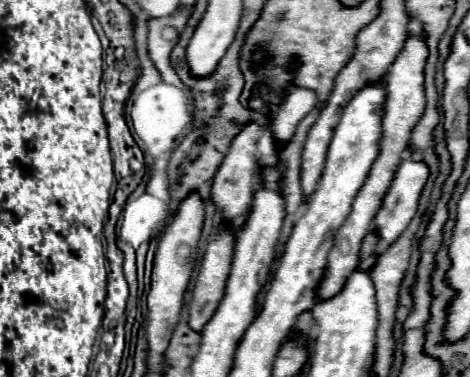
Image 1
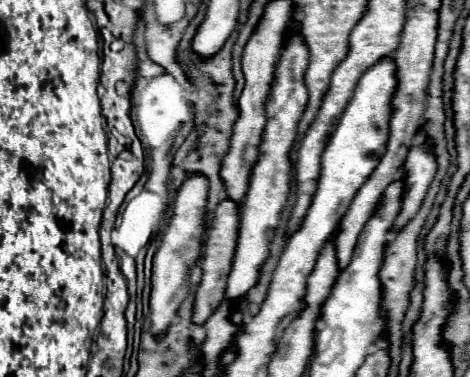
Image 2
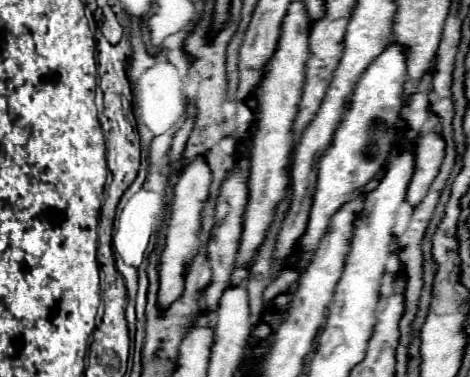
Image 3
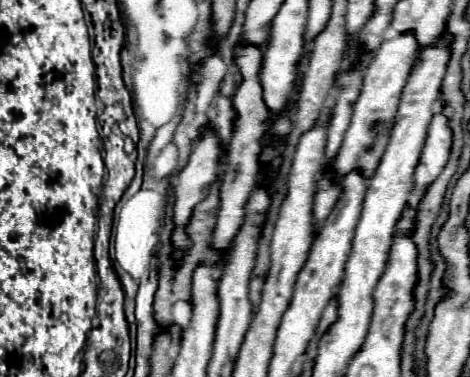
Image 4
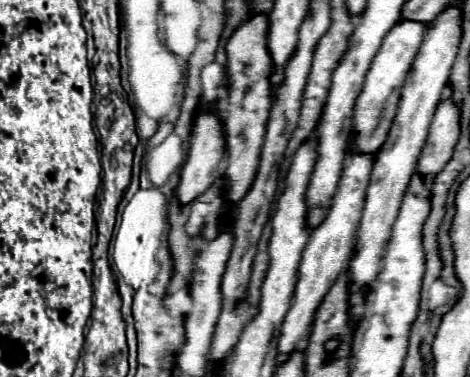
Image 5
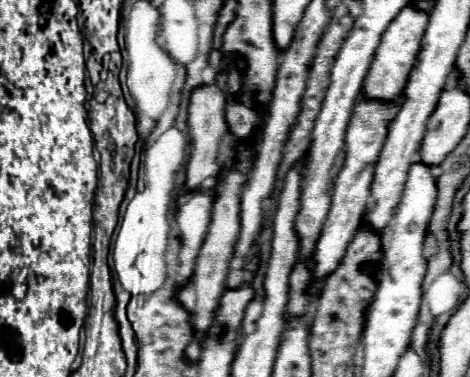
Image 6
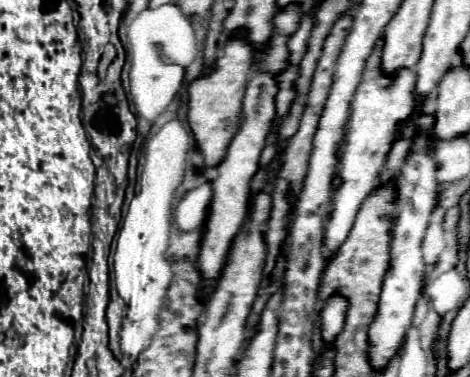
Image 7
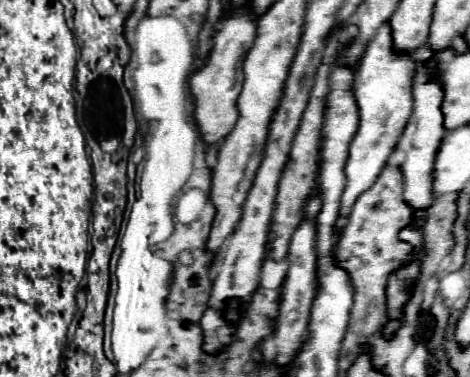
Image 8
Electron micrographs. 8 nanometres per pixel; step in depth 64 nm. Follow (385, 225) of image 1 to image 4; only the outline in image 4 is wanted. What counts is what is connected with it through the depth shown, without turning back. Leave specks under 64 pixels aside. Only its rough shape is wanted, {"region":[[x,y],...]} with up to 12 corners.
{"region":[[436,114],[428,128],[414,190],[430,186],[452,148],[450,122]]}

